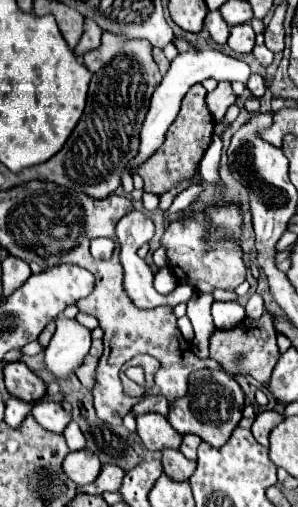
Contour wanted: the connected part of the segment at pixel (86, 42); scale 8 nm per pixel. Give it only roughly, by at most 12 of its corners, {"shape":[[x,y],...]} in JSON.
{"shape":[[92,18],[84,20],[84,34],[74,54],[84,52],[100,46],[100,26]]}

